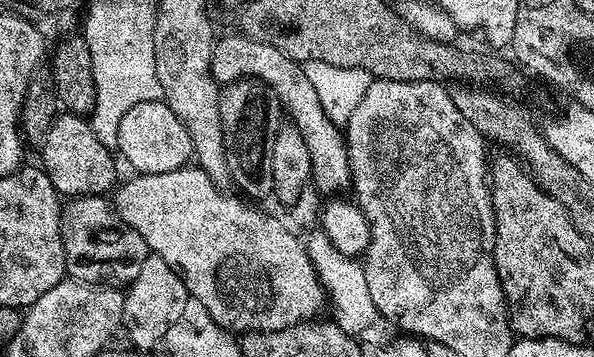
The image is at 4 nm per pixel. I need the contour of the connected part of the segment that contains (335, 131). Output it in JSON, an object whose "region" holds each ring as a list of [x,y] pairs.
{"region":[[[242,34],[235,36],[220,35],[215,41],[213,58],[211,59],[211,76],[220,86],[234,84],[237,74],[246,74],[250,79],[266,84],[274,92],[280,105],[289,115],[290,123],[305,138],[305,146],[309,146],[309,158],[311,159],[310,183],[315,184],[319,192],[331,192],[327,194],[343,194],[352,187],[351,167],[349,166],[349,154],[347,142],[340,125],[335,124],[325,114],[321,106],[321,98],[317,98],[317,90],[305,78],[303,64],[298,60],[289,58],[289,54],[281,54],[277,46],[269,46],[269,42],[257,42],[255,38],[249,38]]]}

